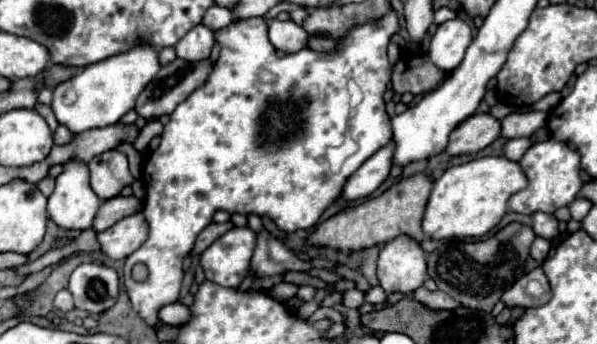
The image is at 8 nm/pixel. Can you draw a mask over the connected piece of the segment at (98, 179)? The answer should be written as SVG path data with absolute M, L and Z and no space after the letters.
M109 150L95 156L89 162L89 174L91 188L101 200L119 196L125 186L131 186L135 182L127 166L127 156L119 150Z

